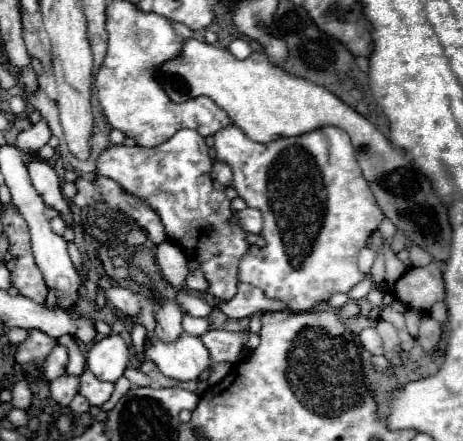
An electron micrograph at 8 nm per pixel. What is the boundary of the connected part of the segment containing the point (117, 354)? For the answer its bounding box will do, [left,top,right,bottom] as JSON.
[87,335,129,383]

